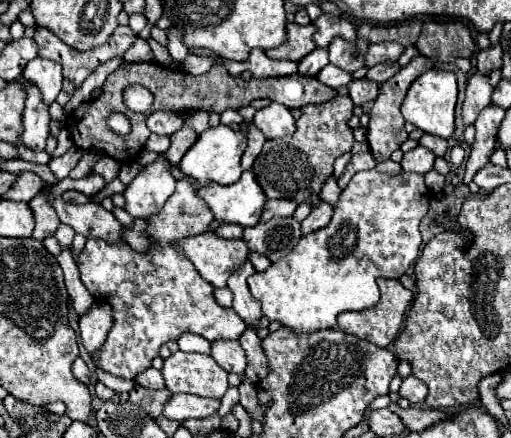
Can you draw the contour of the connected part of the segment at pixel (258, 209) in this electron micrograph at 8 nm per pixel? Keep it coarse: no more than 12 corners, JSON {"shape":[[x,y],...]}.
{"shape":[[252,171],[196,191],[218,221],[256,225],[266,203]]}

